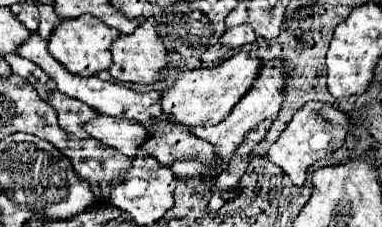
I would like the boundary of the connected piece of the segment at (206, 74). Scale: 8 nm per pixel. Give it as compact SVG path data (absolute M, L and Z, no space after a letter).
M237 53L235 57L223 61L213 69L193 69L183 71L173 89L163 91L163 111L171 113L173 123L195 127L195 125L217 125L231 109L241 101L241 97L253 87L259 77L261 61L247 53Z

